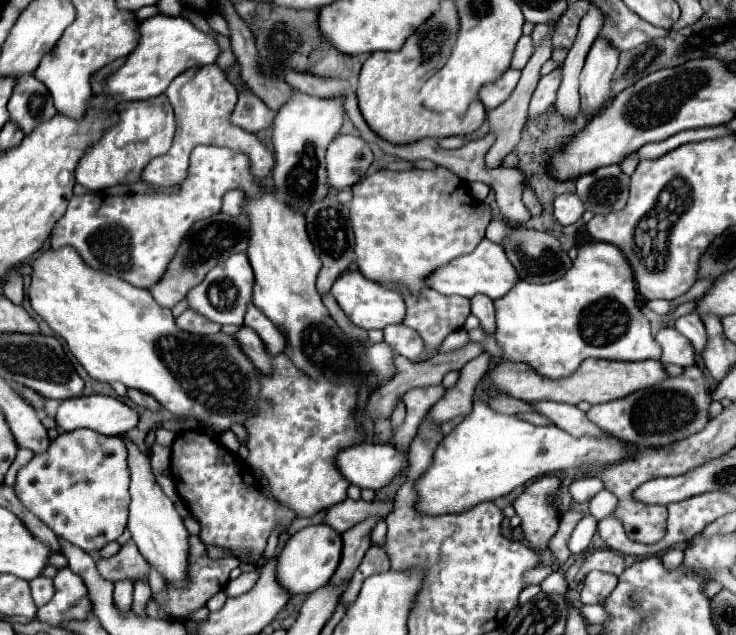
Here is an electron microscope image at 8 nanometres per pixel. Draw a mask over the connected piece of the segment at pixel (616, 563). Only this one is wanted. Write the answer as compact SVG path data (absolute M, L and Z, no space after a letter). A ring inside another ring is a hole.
M612 549L596 550L584 559L584 563L578 571L578 579L582 581L588 575L588 571L594 571L594 569L612 573L612 575L620 575L624 571L624 557Z

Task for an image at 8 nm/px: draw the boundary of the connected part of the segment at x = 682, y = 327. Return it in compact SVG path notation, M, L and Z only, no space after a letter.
M696 313L676 319L676 329L694 345L694 349L698 353L702 353L702 349L706 345L706 331L704 331L704 323L700 321L700 317Z

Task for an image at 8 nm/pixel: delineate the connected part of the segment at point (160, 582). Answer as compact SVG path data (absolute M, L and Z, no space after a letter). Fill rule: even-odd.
M150 566L150 572L148 577L148 583L152 591L152 595L159 594L165 588L165 582L160 573L152 566Z

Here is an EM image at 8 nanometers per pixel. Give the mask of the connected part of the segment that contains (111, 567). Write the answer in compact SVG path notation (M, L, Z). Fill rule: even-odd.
M130 539L114 557L110 559L98 559L96 563L100 577L108 581L116 579L142 579L148 577L148 561L140 555L136 543Z

